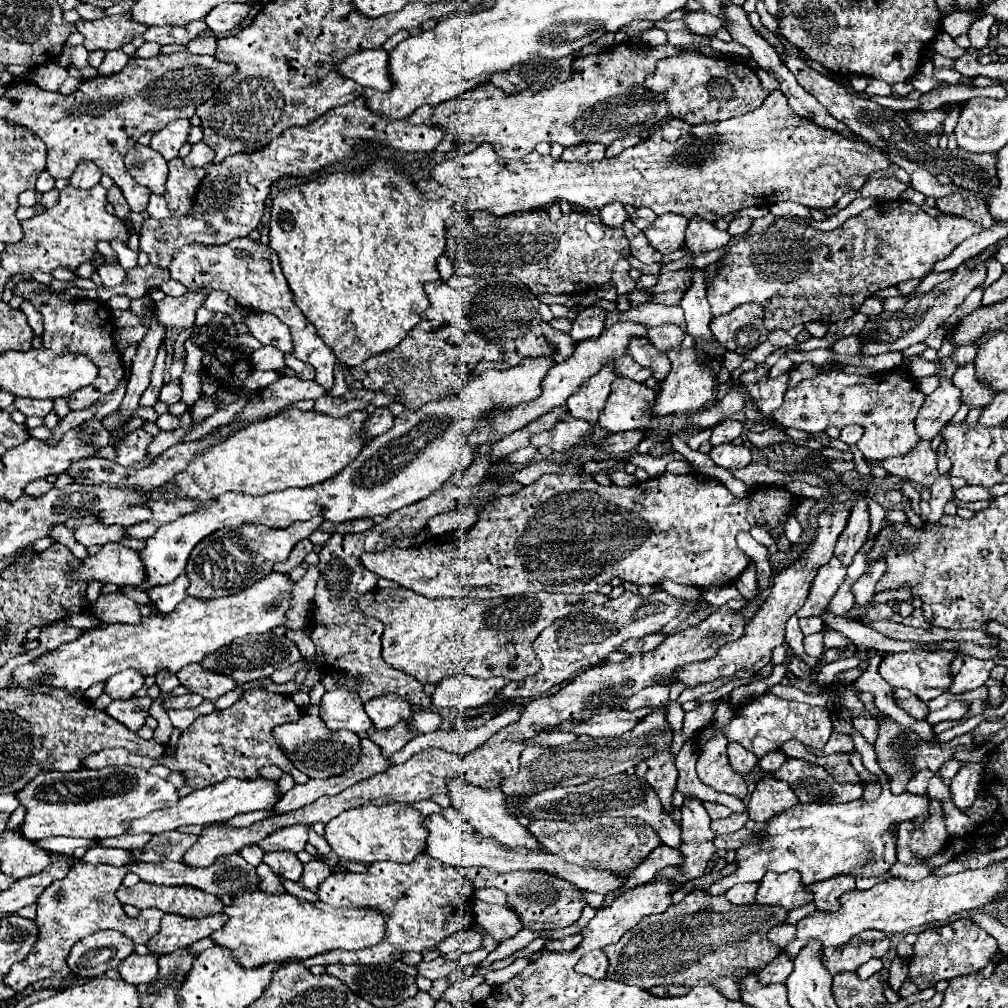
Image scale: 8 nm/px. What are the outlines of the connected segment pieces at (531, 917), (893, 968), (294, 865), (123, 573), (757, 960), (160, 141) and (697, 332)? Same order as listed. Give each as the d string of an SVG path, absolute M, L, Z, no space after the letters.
M464 868L466 876L474 882L476 888L500 888L508 896L508 908L514 910L522 922L524 928L528 930L556 930L556 928L566 928L574 924L584 906L586 900L582 896L582 888L554 876L548 872L528 872L528 870L518 870L518 872L494 872L488 868Z
M896 956L891 962L888 984L896 993L898 993L904 980L906 980L906 976L908 975L908 964L908 961L905 961L898 956Z
M268 852L268 854L264 854L262 862L268 864L276 876L282 876L282 878L292 880L292 882L298 882L298 878L302 874L302 862L298 860L296 854Z
M108 542L94 556L86 556L78 568L68 572L68 580L92 582L98 580L102 584L110 582L116 586L130 586L144 582L146 572L138 554L122 544Z
M694 890L686 894L686 898L678 904L672 904L662 914L644 916L632 930L620 938L620 942L604 948L608 956L608 972L606 978L620 980L630 986L638 986L642 990L650 990L660 984L686 984L686 986L712 986L720 990L728 1000L740 1000L738 980L748 972L758 972L772 962L780 948L772 944L766 934L770 928L778 926L786 918L788 910L780 906L732 906L726 896L708 896L704 890Z
M176 120L176 122L170 122L164 130L156 132L150 140L150 148L160 152L166 160L172 160L178 156L178 150L180 146L184 146L186 142L186 136L190 132L190 124L188 120Z
M696 268L692 282L684 294L684 298L680 300L680 306L686 314L686 324L688 324L688 332L690 336L694 336L696 340L696 348L700 348L702 340L710 340L714 334L710 332L710 306L706 300L706 282L704 282L704 270Z

